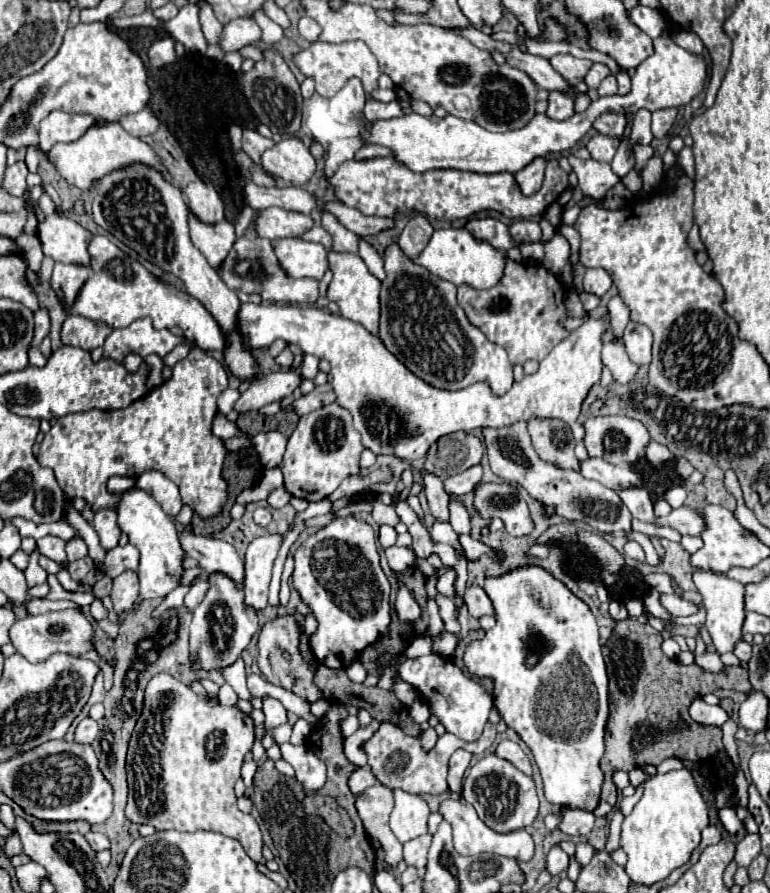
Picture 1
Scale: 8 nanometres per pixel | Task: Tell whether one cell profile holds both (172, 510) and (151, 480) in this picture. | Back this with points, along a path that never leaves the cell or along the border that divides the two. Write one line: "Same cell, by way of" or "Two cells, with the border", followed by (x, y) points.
Same cell, by way of (163, 496)

